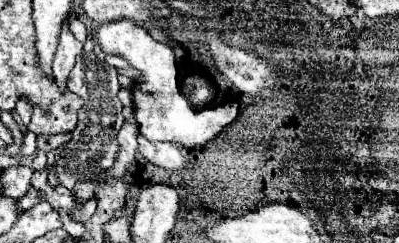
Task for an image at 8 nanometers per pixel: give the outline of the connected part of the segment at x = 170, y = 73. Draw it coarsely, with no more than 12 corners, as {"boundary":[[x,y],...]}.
{"boundary":[[130,20],[94,40],[144,72],[132,100],[150,142],[204,146],[240,102],[194,106],[174,50]]}

